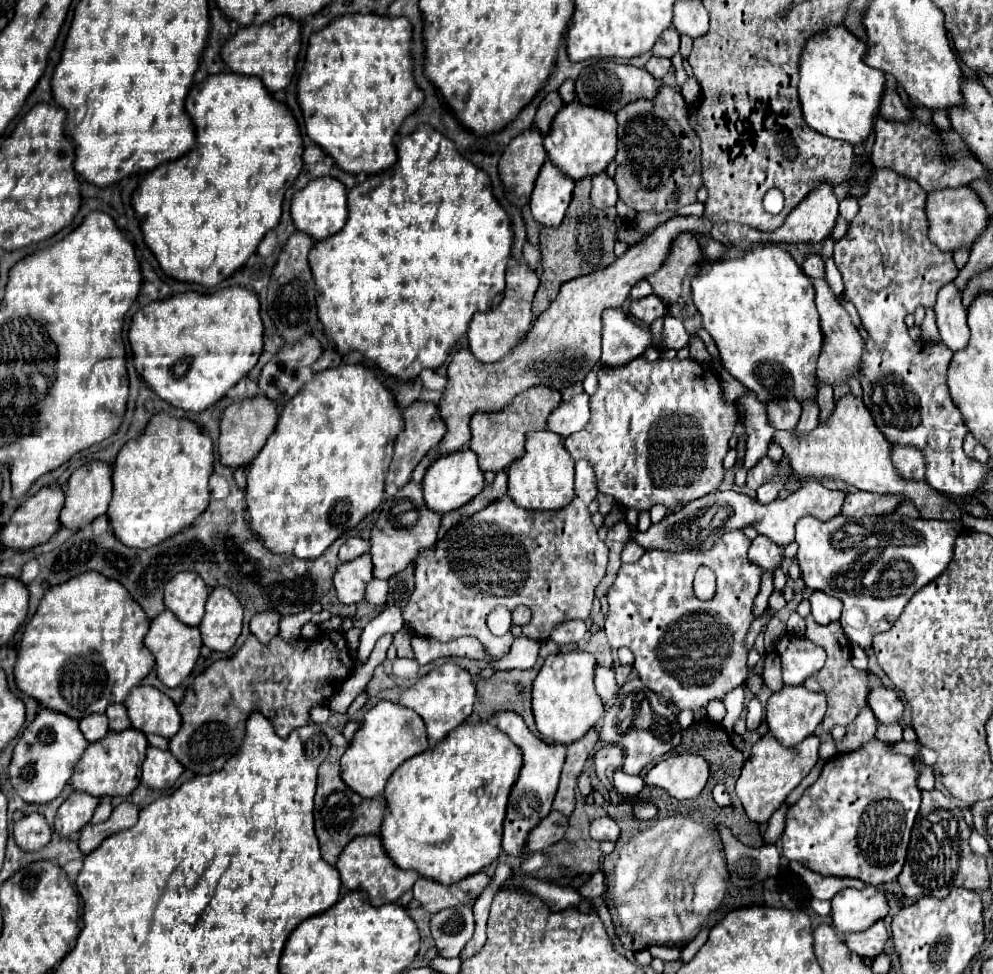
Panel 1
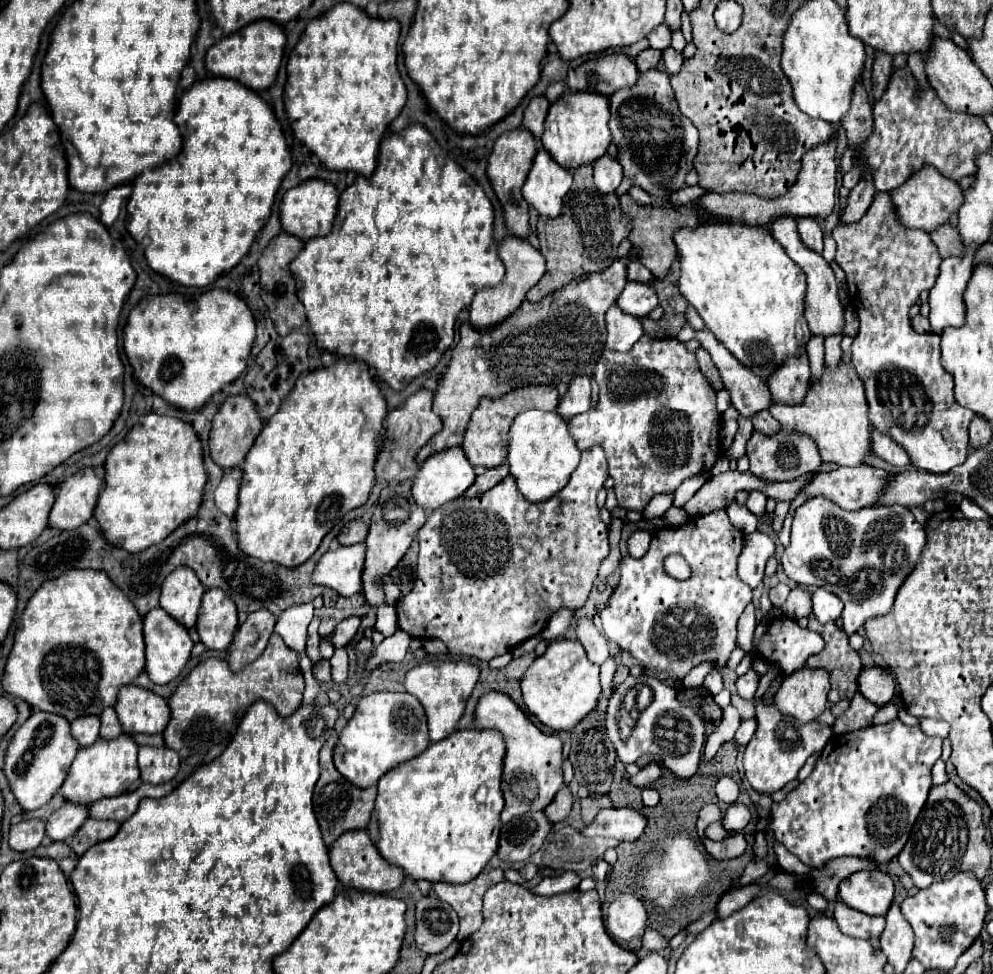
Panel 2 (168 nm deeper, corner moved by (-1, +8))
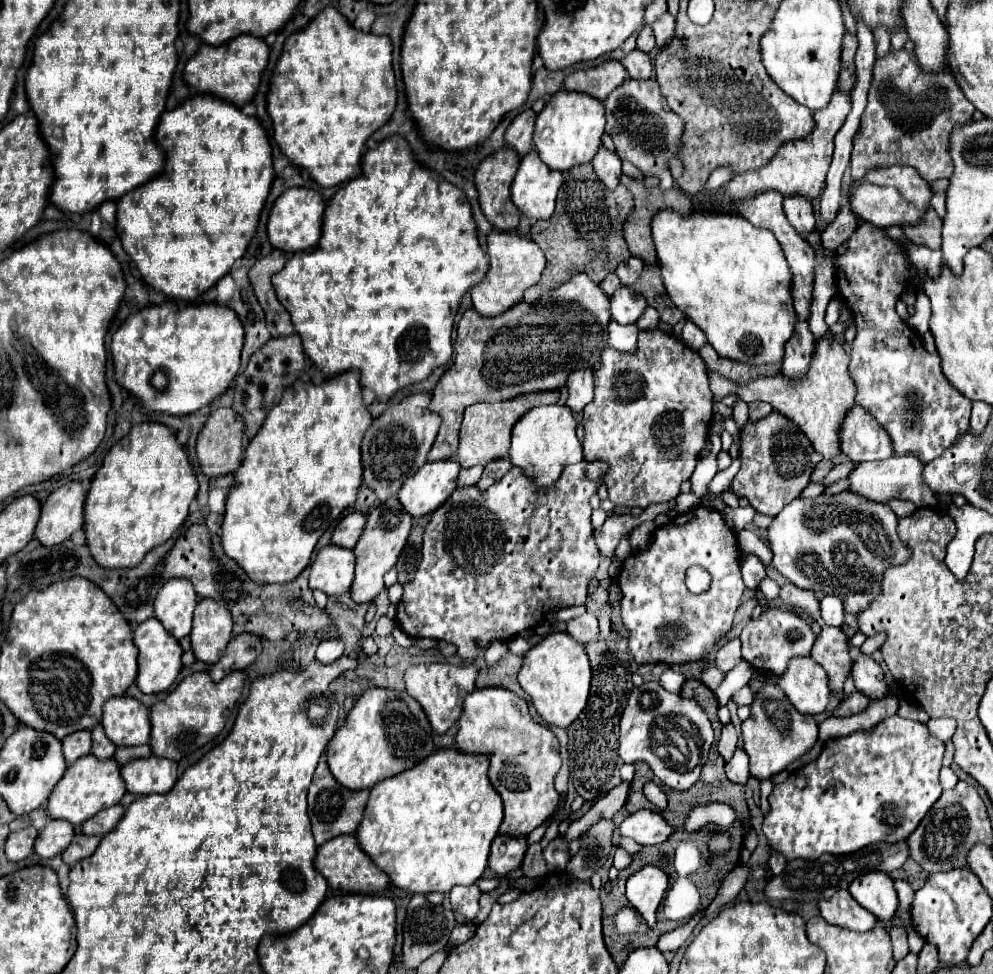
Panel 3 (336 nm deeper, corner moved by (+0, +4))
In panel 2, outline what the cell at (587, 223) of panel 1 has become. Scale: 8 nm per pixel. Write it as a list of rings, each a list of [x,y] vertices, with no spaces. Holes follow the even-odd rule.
[[[585,164],[573,170],[573,186],[563,198],[563,210],[557,218],[539,218],[537,236],[539,250],[547,260],[547,272],[535,288],[527,292],[529,302],[539,302],[543,296],[563,288],[571,280],[587,272],[605,270],[617,258],[617,246],[629,234],[629,218],[619,208],[615,194],[601,194],[593,186],[593,166]]]

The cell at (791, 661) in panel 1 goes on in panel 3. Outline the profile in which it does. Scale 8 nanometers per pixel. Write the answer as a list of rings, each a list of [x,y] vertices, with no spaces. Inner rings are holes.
[[[766,608],[760,618],[750,620],[742,632],[742,658],[750,662],[758,670],[770,670],[774,674],[784,674],[788,662],[796,656],[810,656],[810,650],[814,646],[814,632],[806,620],[796,616],[794,612],[786,608]]]

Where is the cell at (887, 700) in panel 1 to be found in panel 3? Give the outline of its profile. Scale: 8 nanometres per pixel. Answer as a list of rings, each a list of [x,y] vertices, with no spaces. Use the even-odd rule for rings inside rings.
[[[860,654],[852,662],[850,670],[856,688],[866,694],[868,698],[882,698],[886,694],[886,680],[882,674],[882,668],[878,662],[874,662],[870,656]]]

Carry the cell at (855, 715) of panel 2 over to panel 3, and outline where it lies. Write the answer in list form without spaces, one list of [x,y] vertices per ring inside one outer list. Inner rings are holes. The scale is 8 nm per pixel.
[[[852,692],[848,698],[844,698],[840,704],[838,704],[838,708],[832,712],[834,716],[850,716],[850,714],[858,714],[858,712],[862,712],[866,706],[868,706],[868,696],[864,696],[862,692]]]

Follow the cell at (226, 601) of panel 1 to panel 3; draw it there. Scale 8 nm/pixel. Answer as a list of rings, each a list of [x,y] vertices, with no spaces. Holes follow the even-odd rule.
[[[210,598],[200,600],[194,610],[194,624],[190,632],[196,660],[206,664],[218,662],[232,638],[232,624],[232,614],[226,606],[220,606]]]

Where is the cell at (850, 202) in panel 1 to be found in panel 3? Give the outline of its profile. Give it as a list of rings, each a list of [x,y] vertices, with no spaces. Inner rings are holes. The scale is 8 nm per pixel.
[[[904,48],[898,52],[888,52],[882,58],[876,58],[872,70],[872,86],[868,92],[868,104],[860,118],[860,128],[852,138],[852,178],[862,178],[866,170],[872,166],[886,166],[886,164],[908,164],[920,170],[920,176],[926,182],[934,182],[938,178],[950,178],[952,174],[952,160],[948,156],[948,136],[954,126],[966,124],[972,120],[974,106],[968,102],[956,84],[950,70],[942,72],[924,72],[918,66],[916,56],[906,52]],[[888,146],[900,146],[896,152],[888,152]]]

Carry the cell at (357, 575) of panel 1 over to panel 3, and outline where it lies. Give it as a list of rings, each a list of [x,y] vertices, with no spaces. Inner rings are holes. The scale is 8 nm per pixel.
[[[328,544],[310,566],[310,588],[322,590],[328,596],[340,596],[350,590],[354,580],[354,552],[342,546]]]

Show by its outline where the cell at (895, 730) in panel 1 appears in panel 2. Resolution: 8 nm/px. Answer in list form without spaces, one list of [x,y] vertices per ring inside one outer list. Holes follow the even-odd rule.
[[[885,704],[875,714],[873,724],[885,724],[885,722],[891,722],[891,720],[897,720],[897,708],[893,704]]]

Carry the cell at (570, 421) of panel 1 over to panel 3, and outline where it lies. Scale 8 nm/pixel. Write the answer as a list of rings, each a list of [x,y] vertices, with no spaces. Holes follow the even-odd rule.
[[[580,368],[574,370],[568,376],[568,406],[578,414],[586,404],[592,402],[594,398],[594,378],[592,378],[592,370],[590,368]]]

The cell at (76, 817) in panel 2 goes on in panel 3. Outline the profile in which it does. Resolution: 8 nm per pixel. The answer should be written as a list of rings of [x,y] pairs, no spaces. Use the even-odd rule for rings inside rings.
[[[50,820],[44,826],[44,830],[38,834],[38,838],[34,842],[34,852],[44,860],[54,858],[68,848],[72,838],[74,838],[72,824],[68,824],[64,820]]]

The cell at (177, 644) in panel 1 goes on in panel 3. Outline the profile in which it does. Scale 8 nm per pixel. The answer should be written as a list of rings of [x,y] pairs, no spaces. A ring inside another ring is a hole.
[[[150,618],[142,624],[138,624],[138,628],[134,630],[134,646],[138,648],[138,678],[136,678],[136,684],[138,688],[144,692],[144,694],[160,694],[160,692],[166,692],[180,668],[182,668],[182,648],[178,644],[176,638],[172,638],[170,634],[166,634],[164,626],[160,626],[160,622],[156,618]]]

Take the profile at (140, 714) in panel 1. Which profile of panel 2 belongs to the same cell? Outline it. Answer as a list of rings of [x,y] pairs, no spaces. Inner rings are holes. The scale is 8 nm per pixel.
[[[127,684],[119,690],[115,710],[125,734],[157,734],[163,732],[171,720],[169,702],[135,684]]]

